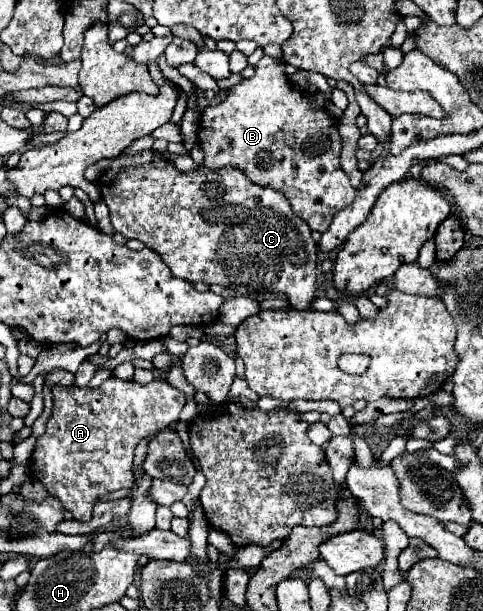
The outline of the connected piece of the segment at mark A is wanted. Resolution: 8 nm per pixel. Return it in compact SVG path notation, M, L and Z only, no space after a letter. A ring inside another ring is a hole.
M111 377L99 387L53 387L53 413L47 419L45 433L37 439L33 457L29 461L29 475L41 481L49 495L63 503L65 511L71 511L73 519L89 521L93 517L95 503L113 491L129 489L133 485L133 451L137 443L157 429L165 429L169 423L179 421L179 413L187 403L185 393L171 387L165 381L153 379L147 385L135 381L123 381Z

